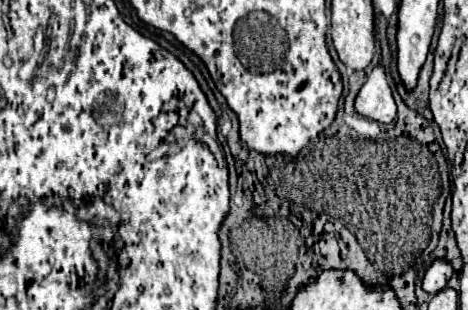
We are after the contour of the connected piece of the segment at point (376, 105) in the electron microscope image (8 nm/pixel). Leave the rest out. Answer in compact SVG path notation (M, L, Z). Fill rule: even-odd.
M376 66L370 74L370 80L364 82L356 96L356 110L364 118L390 124L396 118L396 102L388 86L382 66Z

